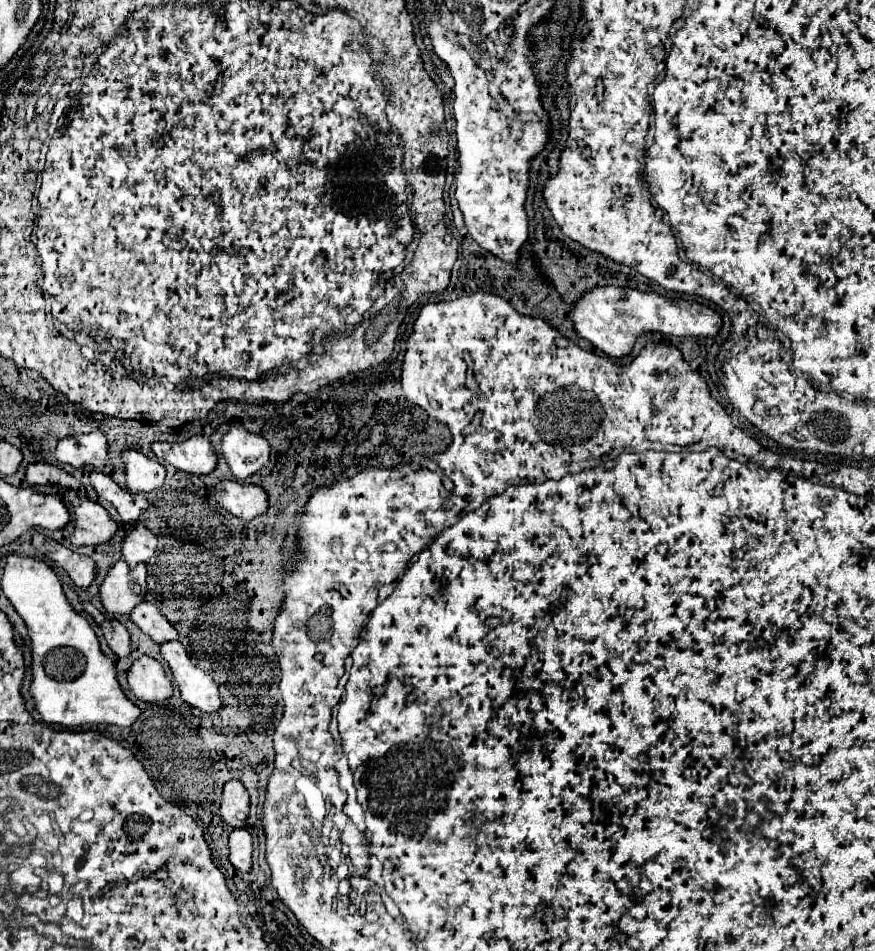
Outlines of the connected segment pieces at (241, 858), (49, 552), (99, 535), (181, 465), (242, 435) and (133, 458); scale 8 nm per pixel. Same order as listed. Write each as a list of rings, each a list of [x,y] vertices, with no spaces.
[[[246,828],[232,830],[230,834],[230,862],[242,872],[252,870],[252,836]]]
[[[36,532],[34,534],[34,540],[32,540],[34,548],[40,550],[44,556],[48,556],[50,560],[58,562],[66,572],[68,576],[72,578],[72,582],[80,588],[88,588],[96,576],[96,562],[88,556],[82,556],[82,554],[76,554],[68,548],[64,548],[62,544],[54,542],[52,538]]]
[[[84,498],[76,512],[76,530],[72,536],[74,546],[98,546],[108,542],[118,530],[118,522],[112,520],[108,510],[98,502]]]
[[[192,436],[190,440],[182,444],[168,444],[168,442],[154,442],[152,452],[158,456],[158,460],[172,464],[178,470],[190,472],[190,474],[210,474],[216,468],[218,456],[204,436]]]
[[[232,424],[222,440],[222,456],[236,480],[246,480],[268,464],[270,444],[264,436],[250,434],[240,424]]]
[[[126,450],[122,454],[126,464],[126,484],[132,494],[146,494],[156,488],[162,488],[166,470],[158,460],[152,460],[136,450]]]

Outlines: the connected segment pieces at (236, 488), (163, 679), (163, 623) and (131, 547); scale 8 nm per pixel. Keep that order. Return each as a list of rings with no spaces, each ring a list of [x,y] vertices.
[[[224,480],[210,490],[210,496],[230,514],[252,520],[268,510],[268,494],[258,484],[240,484],[236,480]]]
[[[142,656],[132,664],[128,684],[134,696],[144,702],[162,702],[172,696],[170,678],[166,676],[162,664],[150,656]]]
[[[144,602],[144,604],[138,604],[132,614],[130,614],[130,620],[144,632],[148,634],[156,644],[164,644],[164,642],[170,642],[170,640],[178,640],[178,632],[176,628],[160,614],[160,610],[150,604],[150,602]]]
[[[138,524],[136,528],[126,532],[126,538],[124,538],[124,544],[122,544],[122,558],[132,568],[140,562],[148,564],[148,560],[156,552],[156,544],[158,544],[156,536],[148,528]]]

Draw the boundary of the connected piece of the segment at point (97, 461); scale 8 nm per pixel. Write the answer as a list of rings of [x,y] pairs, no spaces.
[[[94,430],[90,434],[62,438],[56,446],[56,458],[70,464],[72,468],[92,466],[102,470],[110,464],[106,434],[102,430]]]

